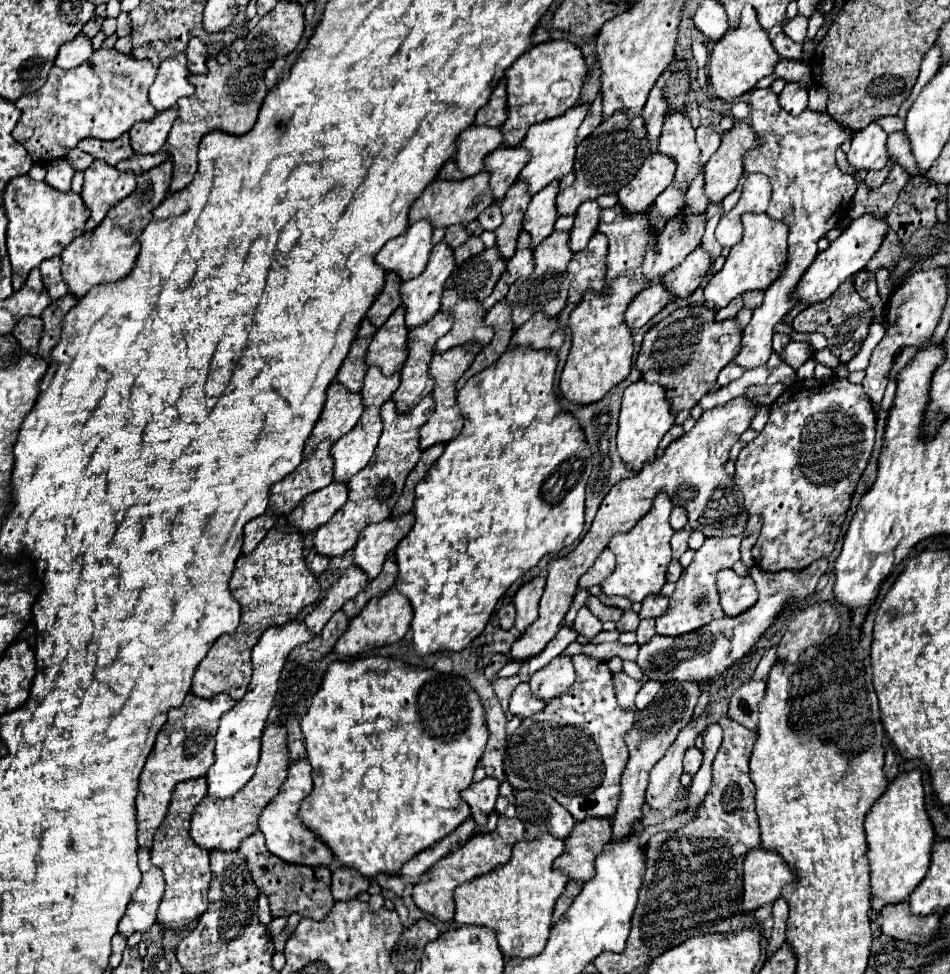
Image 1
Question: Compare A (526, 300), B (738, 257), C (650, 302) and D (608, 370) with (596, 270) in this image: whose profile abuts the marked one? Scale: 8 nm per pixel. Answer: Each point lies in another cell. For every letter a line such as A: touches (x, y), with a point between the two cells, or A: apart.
A: touches (568, 277)
B: apart
C: apart
D: touches (606, 268)

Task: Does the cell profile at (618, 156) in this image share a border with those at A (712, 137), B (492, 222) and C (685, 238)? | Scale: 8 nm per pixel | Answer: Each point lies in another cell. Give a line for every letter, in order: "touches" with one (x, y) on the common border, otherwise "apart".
A: apart
B: apart
C: apart

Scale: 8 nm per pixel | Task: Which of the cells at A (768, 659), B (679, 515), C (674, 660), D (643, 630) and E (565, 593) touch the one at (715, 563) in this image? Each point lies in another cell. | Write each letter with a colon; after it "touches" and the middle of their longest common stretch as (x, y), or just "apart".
A: apart
B: apart
C: touches (690, 630)
D: touches (654, 627)
E: touches (724, 536)

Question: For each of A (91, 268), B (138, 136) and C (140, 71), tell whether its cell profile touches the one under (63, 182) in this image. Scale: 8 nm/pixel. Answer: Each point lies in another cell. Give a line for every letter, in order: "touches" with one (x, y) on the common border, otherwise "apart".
A: apart
B: apart
C: touches (54, 158)

